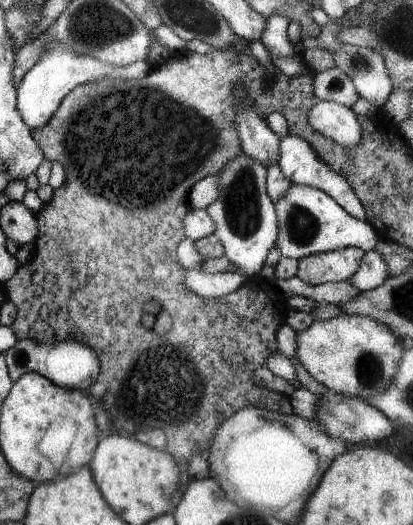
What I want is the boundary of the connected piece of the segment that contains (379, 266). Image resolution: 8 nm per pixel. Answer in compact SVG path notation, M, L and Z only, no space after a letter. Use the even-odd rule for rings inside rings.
M373 249L365 251L360 268L347 281L354 284L359 291L369 291L378 288L388 277L388 264Z

